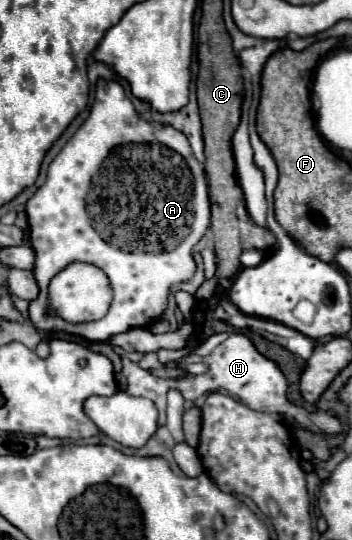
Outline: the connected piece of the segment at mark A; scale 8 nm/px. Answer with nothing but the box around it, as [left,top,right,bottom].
[26,80,210,342]

